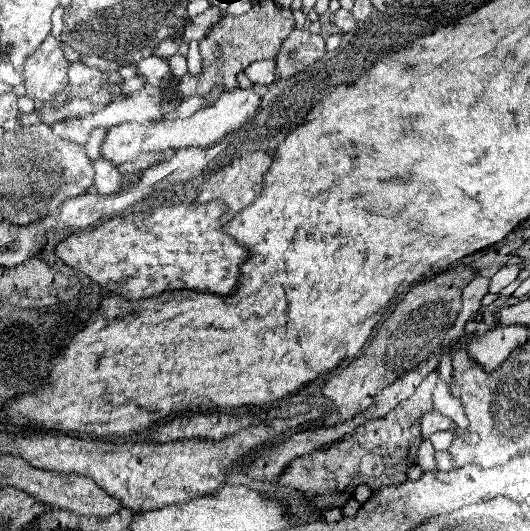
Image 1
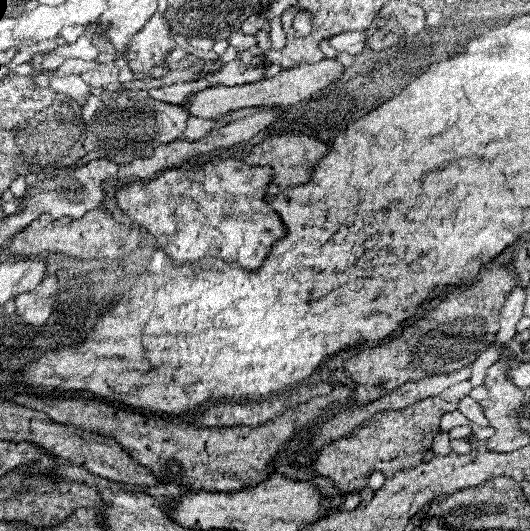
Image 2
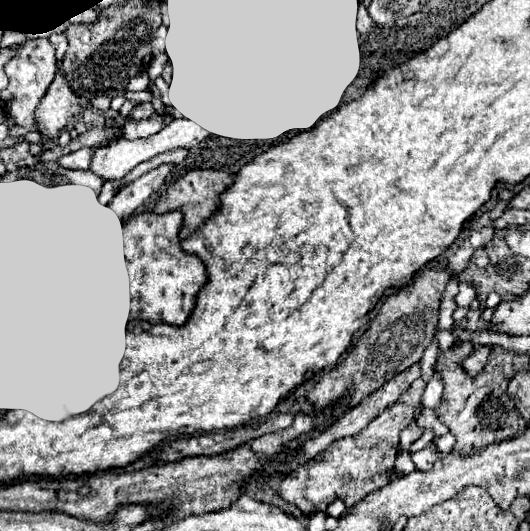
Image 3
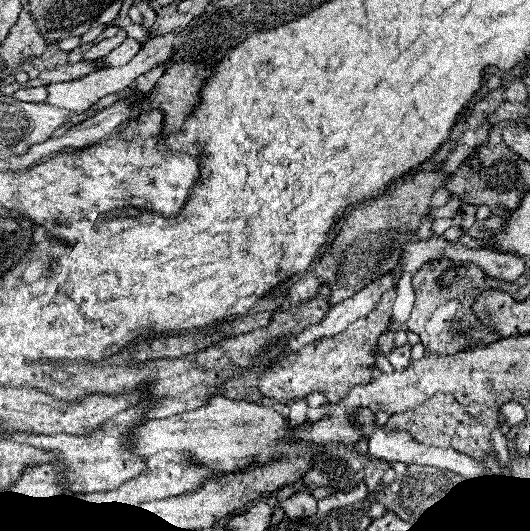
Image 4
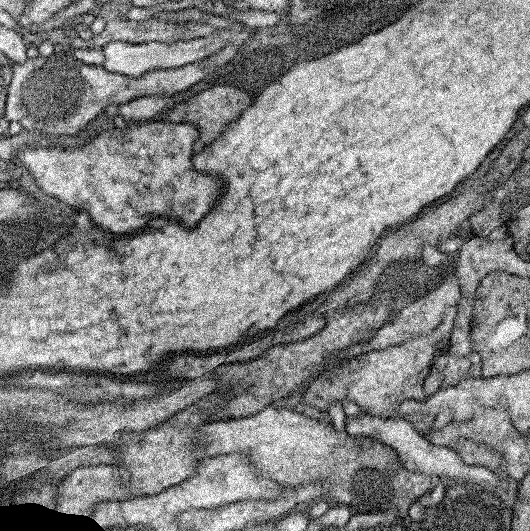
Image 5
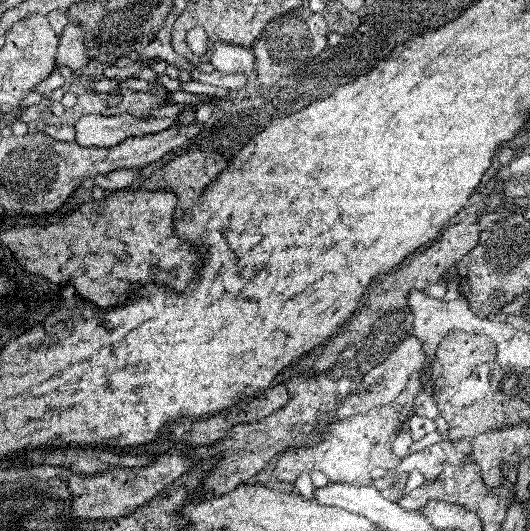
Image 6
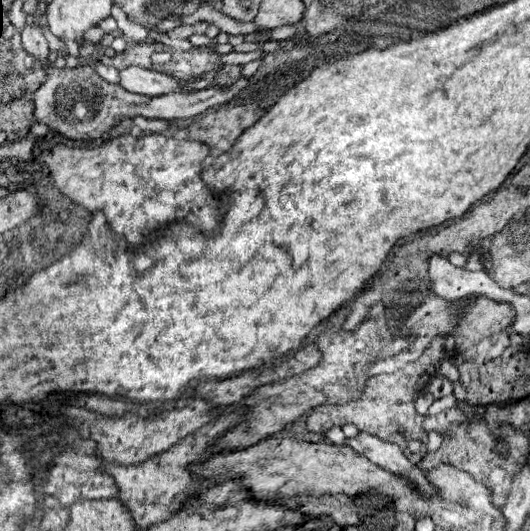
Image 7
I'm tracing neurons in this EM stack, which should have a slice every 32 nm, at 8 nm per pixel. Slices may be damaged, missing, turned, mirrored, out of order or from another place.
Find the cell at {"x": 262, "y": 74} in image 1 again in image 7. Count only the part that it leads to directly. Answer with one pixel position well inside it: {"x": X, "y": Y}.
{"x": 275, "y": 11}

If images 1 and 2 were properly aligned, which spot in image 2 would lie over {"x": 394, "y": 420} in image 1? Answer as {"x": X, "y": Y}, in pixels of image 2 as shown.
{"x": 413, "y": 412}

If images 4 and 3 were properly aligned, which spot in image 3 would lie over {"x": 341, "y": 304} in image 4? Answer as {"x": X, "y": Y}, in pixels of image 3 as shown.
{"x": 367, "y": 398}

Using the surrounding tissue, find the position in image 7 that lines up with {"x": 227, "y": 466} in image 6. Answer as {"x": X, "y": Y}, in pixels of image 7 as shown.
{"x": 244, "y": 424}

